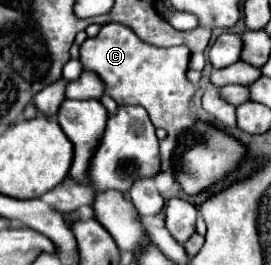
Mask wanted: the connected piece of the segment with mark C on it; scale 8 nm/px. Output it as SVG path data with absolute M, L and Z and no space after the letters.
M118 22L104 24L98 36L88 38L80 46L82 70L98 74L104 82L106 96L114 98L118 106L136 104L146 108L152 124L168 132L162 140L162 172L172 170L186 194L198 194L226 172L232 172L246 150L226 132L188 116L188 106L194 96L194 86L186 78L190 56L187 47L148 46L132 32L132 28Z

